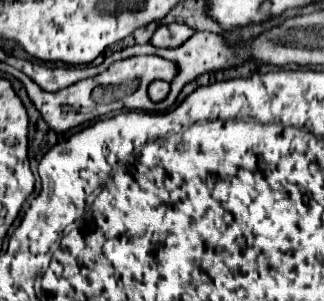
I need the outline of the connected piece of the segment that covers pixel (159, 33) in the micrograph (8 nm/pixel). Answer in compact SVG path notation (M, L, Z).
M172 22L168 26L158 26L158 30L152 34L150 44L156 48L176 48L182 42L186 42L192 36L192 28L188 28L182 22Z

